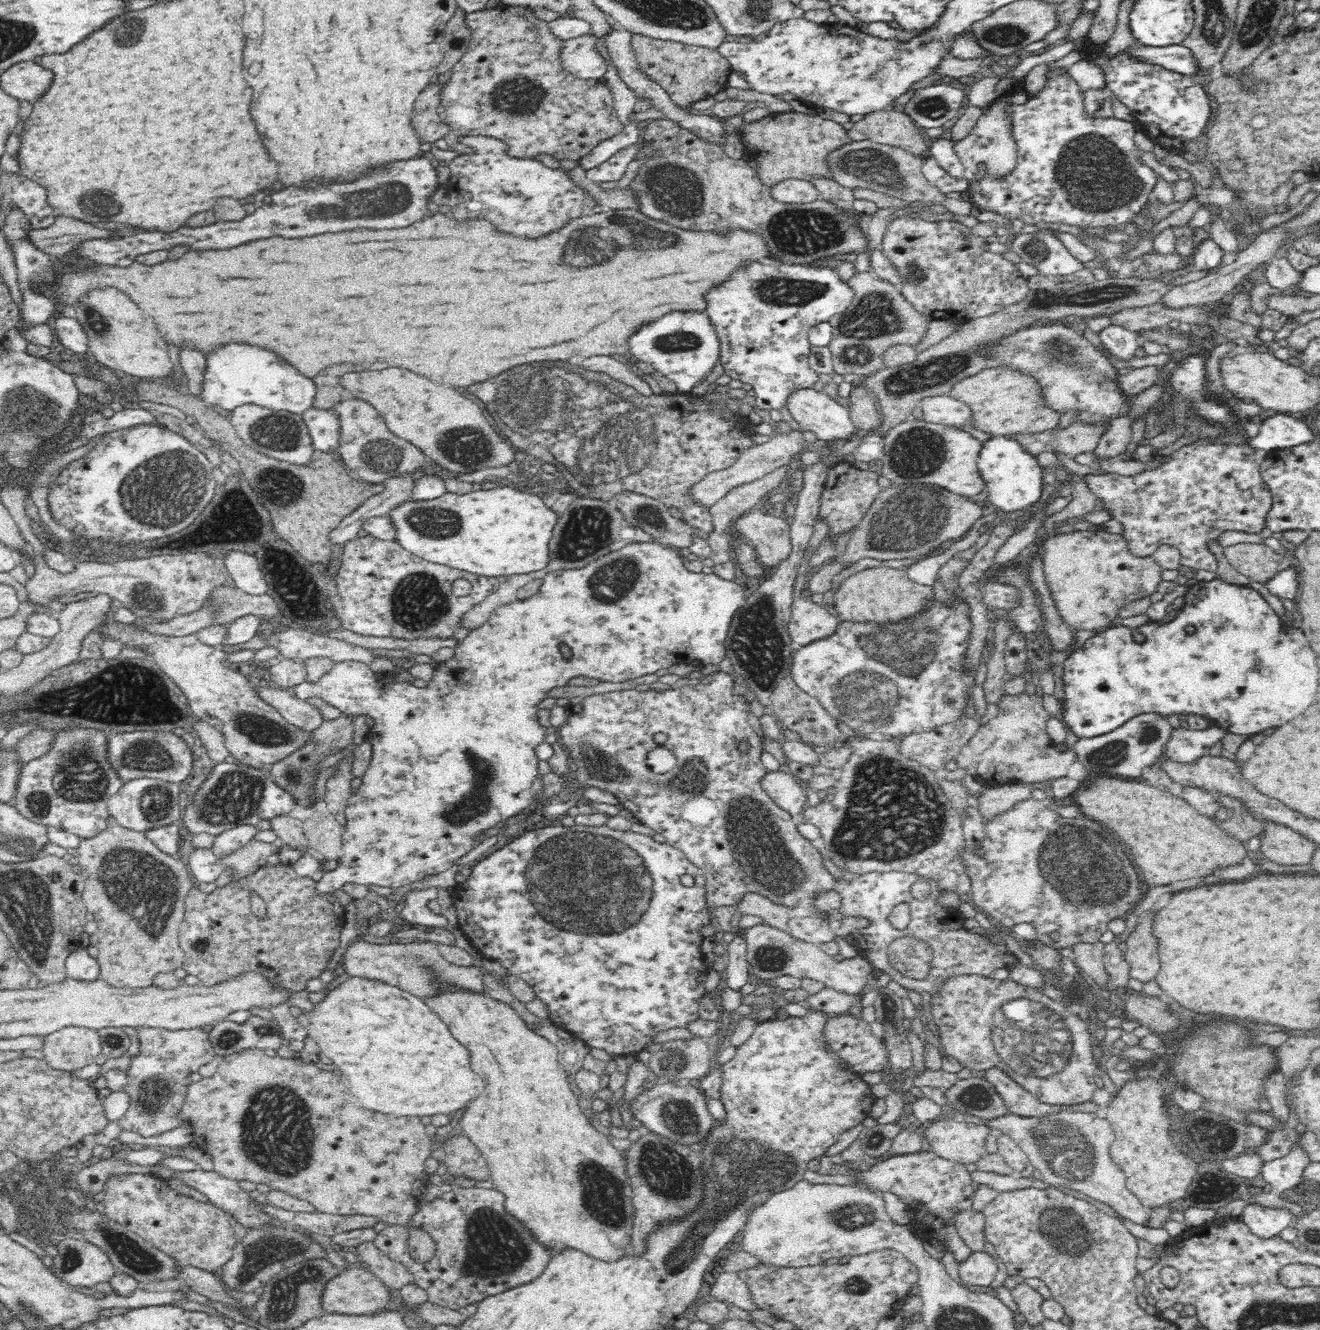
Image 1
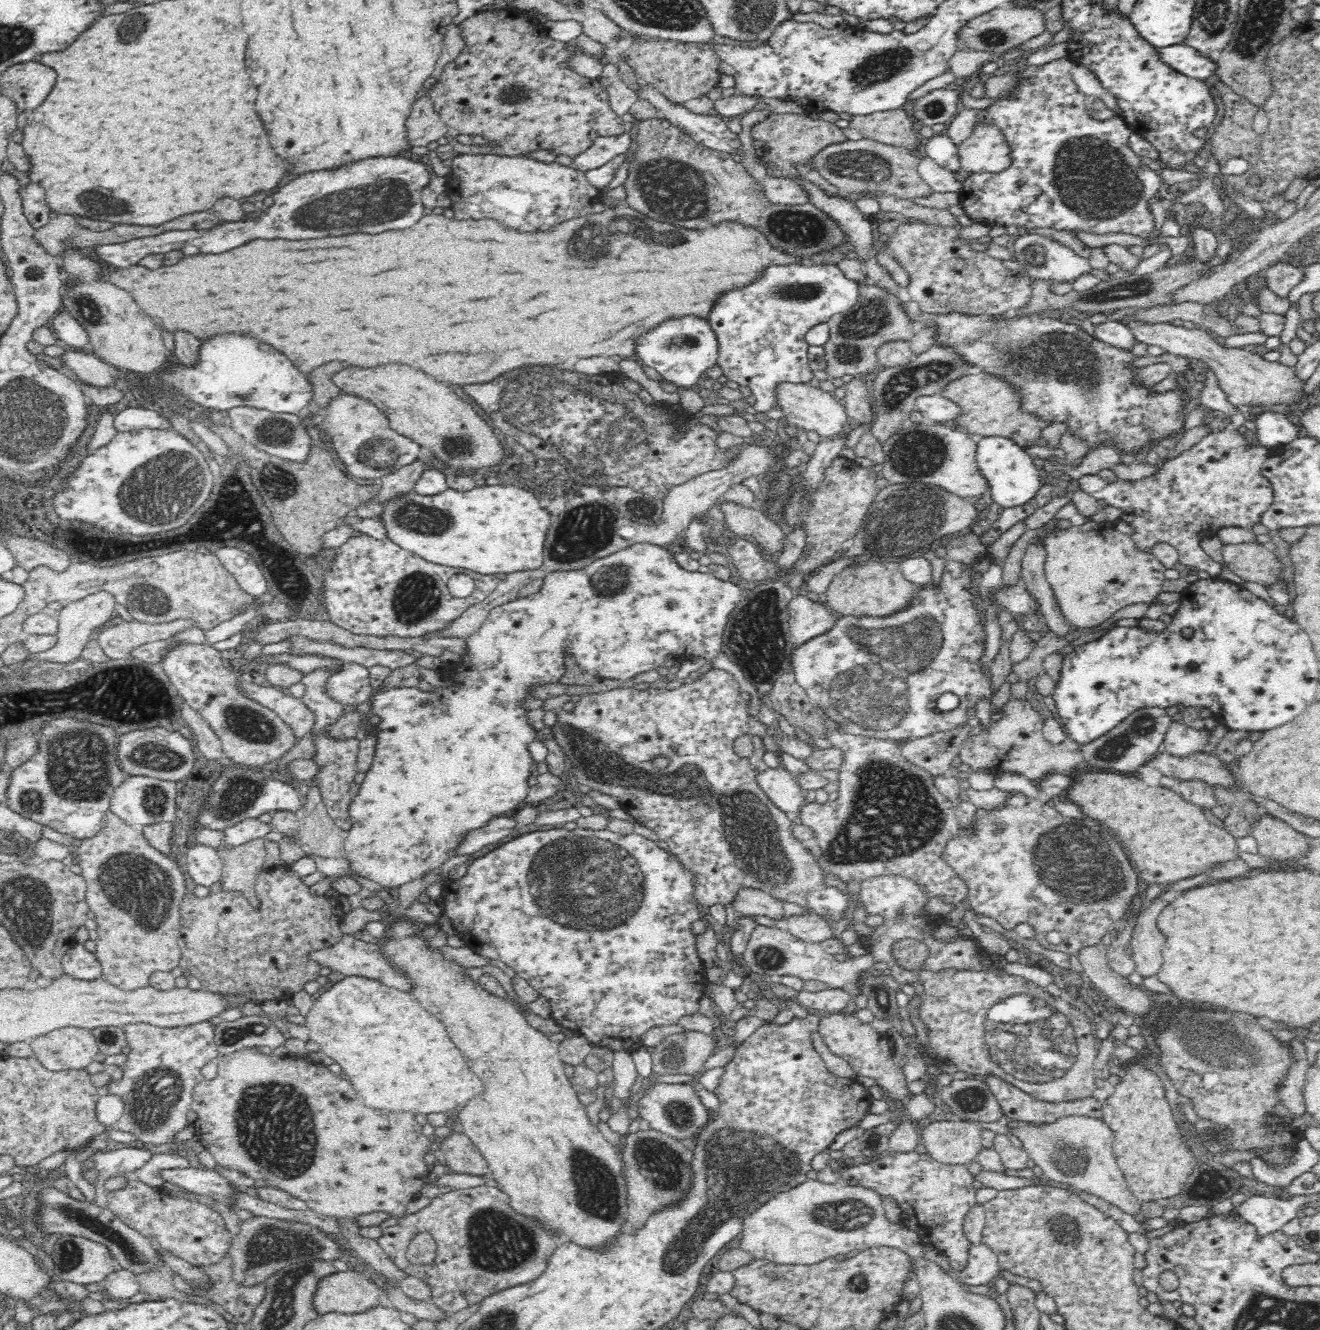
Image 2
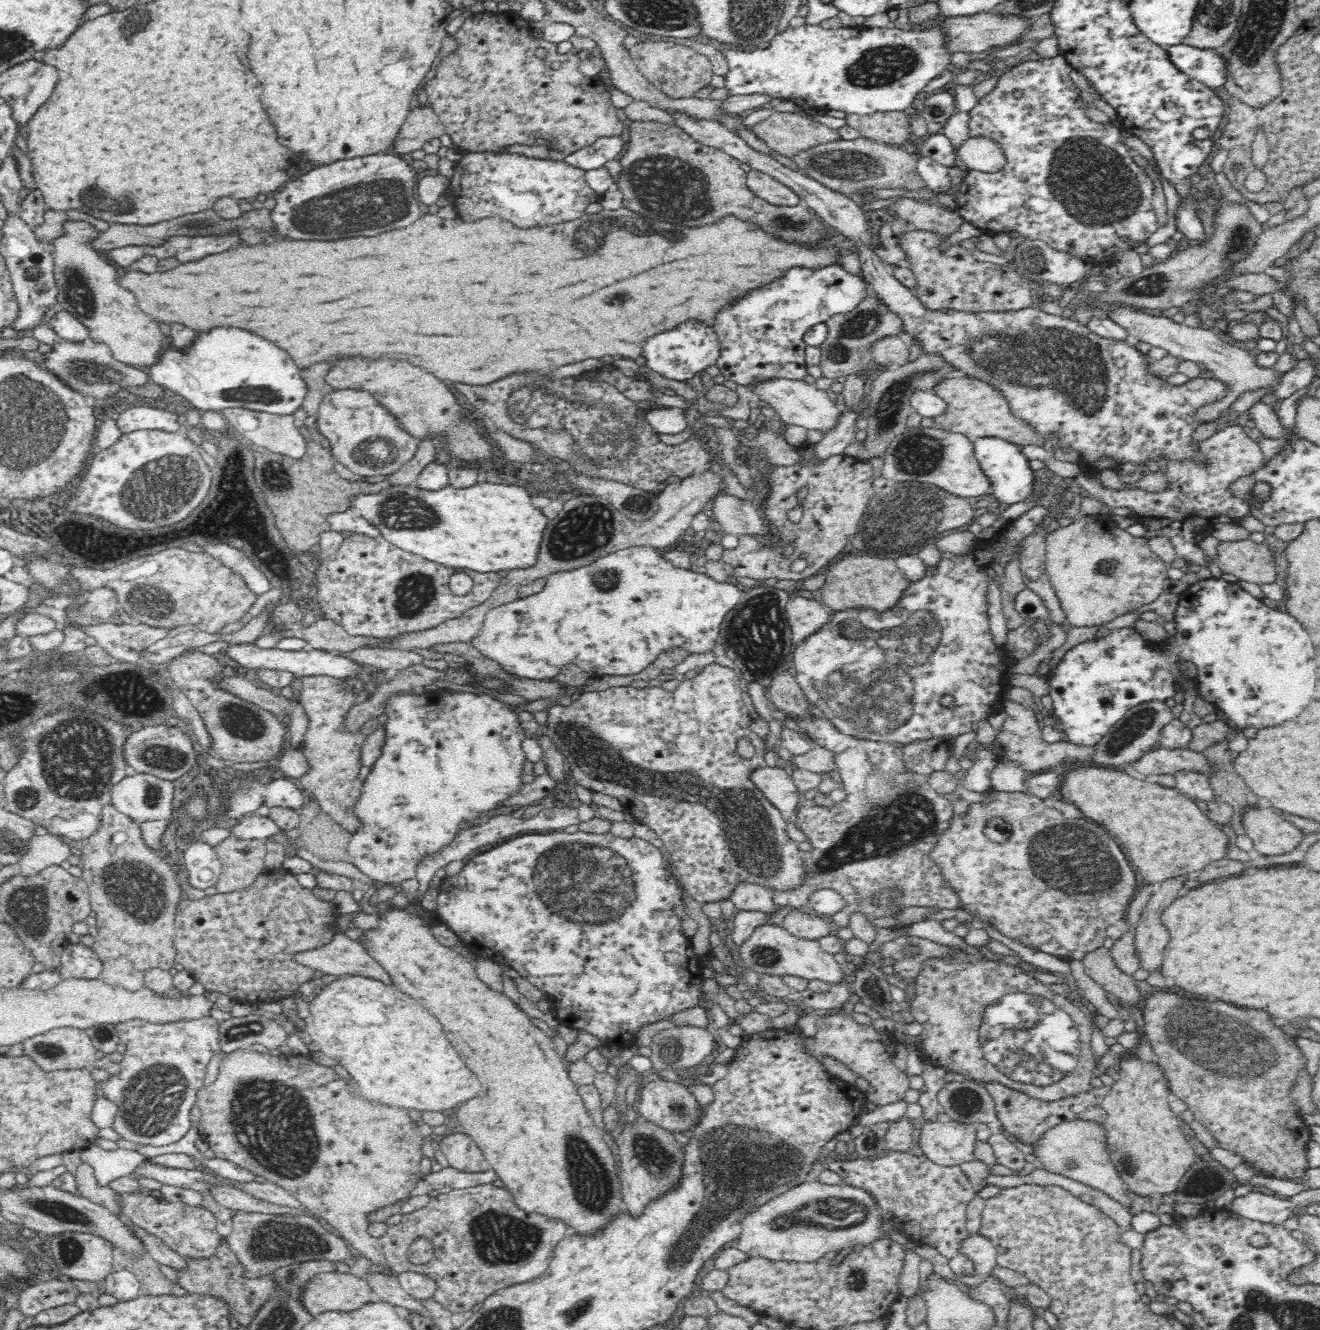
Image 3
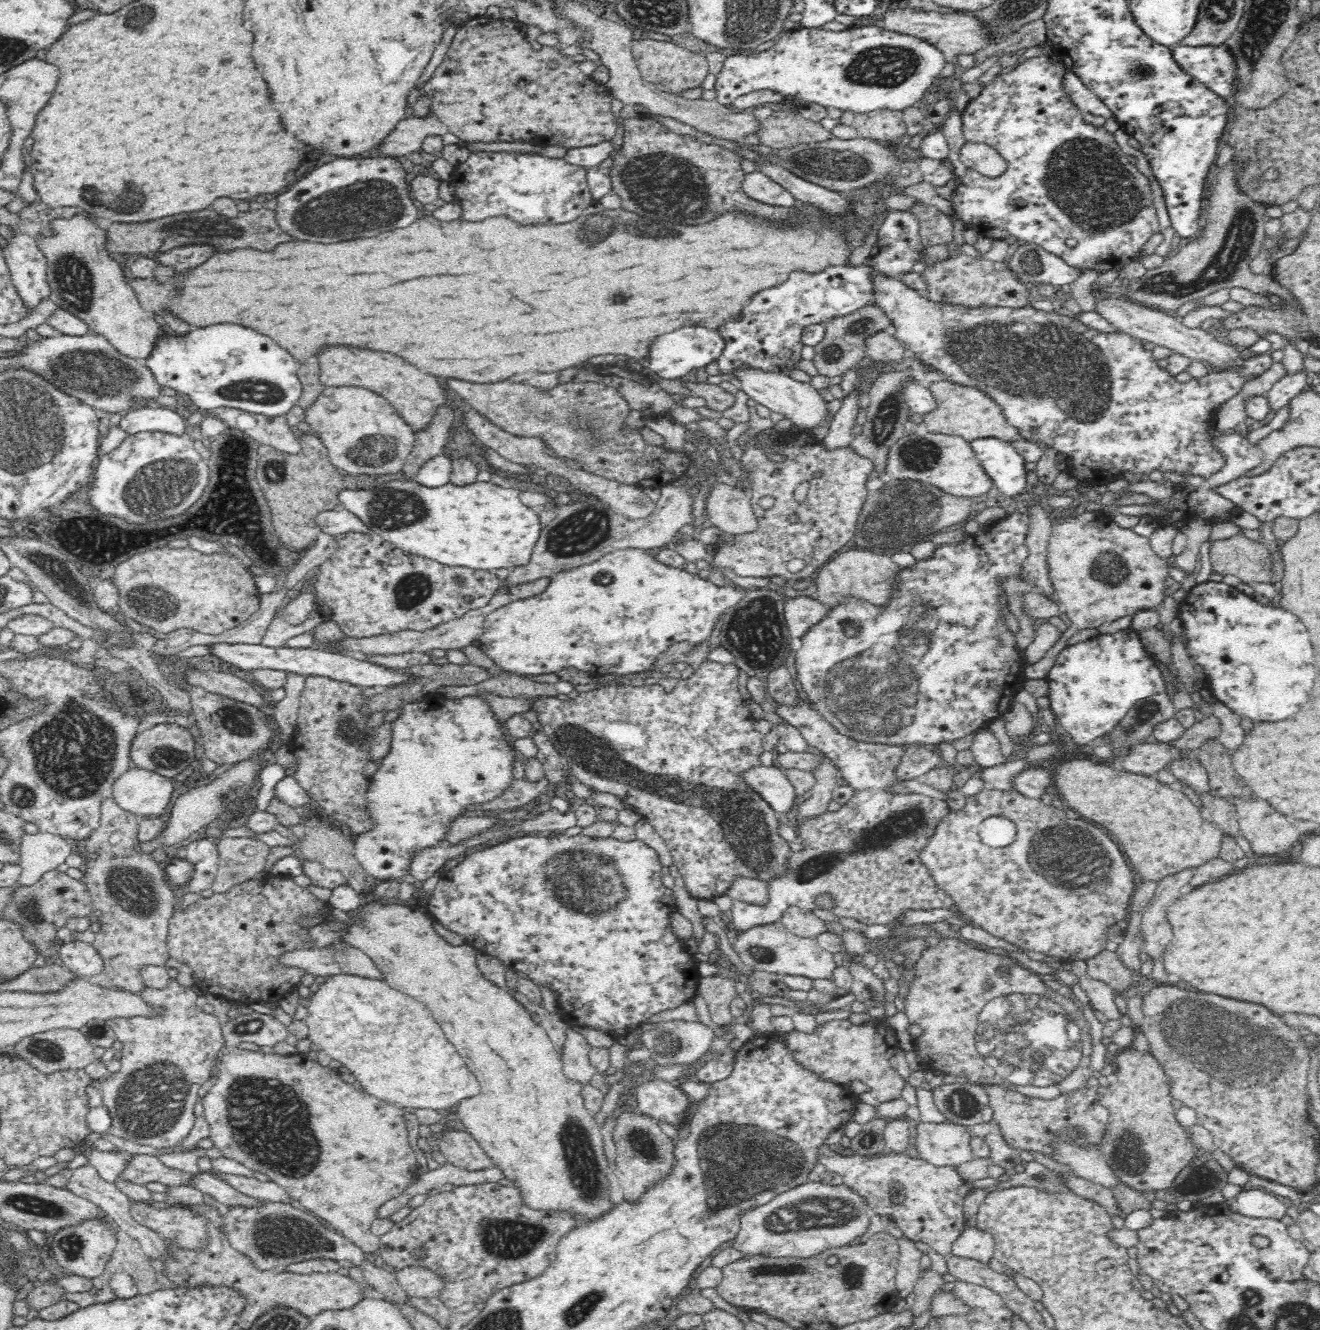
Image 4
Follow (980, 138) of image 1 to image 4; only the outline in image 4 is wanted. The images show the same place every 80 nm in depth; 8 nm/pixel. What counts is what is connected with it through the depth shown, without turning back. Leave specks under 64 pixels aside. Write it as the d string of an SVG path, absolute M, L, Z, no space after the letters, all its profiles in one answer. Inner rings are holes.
M966 141L959 151L959 160L966 165L971 172L996 178L1007 167L1007 162L1002 155L984 141Z

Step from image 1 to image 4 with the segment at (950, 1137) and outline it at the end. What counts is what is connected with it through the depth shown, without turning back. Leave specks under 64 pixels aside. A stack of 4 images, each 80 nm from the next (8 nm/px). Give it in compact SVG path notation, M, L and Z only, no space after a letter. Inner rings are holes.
M944 1120L942 1123L919 1123L916 1127L916 1148L920 1158L939 1167L957 1167L975 1158L970 1144L971 1128Z

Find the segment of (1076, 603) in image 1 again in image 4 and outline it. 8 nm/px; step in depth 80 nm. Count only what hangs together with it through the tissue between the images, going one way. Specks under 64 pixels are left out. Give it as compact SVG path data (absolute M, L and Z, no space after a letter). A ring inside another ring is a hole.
M1084 513L1074 518L1064 519L1064 514L1059 514L1054 518L1054 524L1052 526L1052 530L1049 536L1049 545L1047 546L1047 567L1049 568L1049 577L1053 584L1054 595L1056 596L1056 600L1060 604L1062 608L1063 617L1068 622L1068 627L1066 628L1066 632L1060 635L1059 640L1049 648L1045 652L1045 656L1037 663L1030 664L1030 666L1024 667L1024 676L1026 679L1044 679L1049 673L1050 669L1056 662L1056 658L1058 658L1060 651L1067 646L1067 640L1071 637L1074 632L1078 632L1078 630L1082 630L1084 628L1095 628L1097 629L1104 622L1112 622L1113 620L1118 620L1118 618L1122 618L1127 615L1134 614L1137 610L1146 609L1146 608L1154 608L1160 606L1164 603L1165 595L1164 595L1164 580L1168 578L1168 570L1171 567L1166 562L1166 559L1160 558L1151 547L1149 543L1149 538L1144 537L1142 535L1138 535L1132 529L1120 527L1116 522L1112 520L1108 515L1089 515Z

